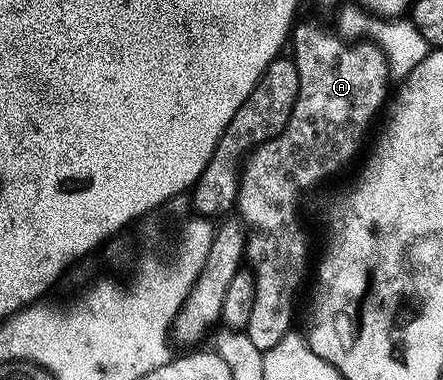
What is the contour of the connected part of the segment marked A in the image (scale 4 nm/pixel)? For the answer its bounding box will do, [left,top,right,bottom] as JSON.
[237,21,389,351]

